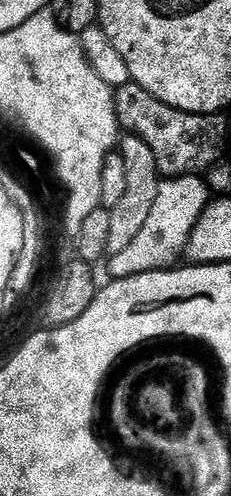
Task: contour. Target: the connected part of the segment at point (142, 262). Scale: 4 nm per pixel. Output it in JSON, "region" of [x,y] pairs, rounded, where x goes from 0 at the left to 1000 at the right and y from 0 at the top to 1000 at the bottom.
{"region":[[[844,351],[688,363],[675,399],[632,448],[554,500],[463,524],[463,556],[481,565],[519,565],[654,544],[740,540],[766,528],[771,510],[779,518],[801,504],[814,482],[905,407],[896,367]]]}

